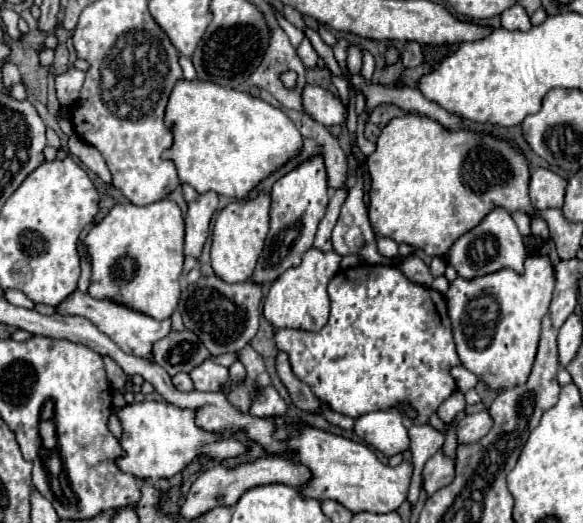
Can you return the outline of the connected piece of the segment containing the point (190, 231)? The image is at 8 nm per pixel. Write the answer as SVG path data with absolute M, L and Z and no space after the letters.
M206 192L200 194L194 202L188 202L188 212L184 216L186 224L186 240L184 240L184 254L198 258L202 252L202 246L208 238L210 220L218 206L218 194Z

